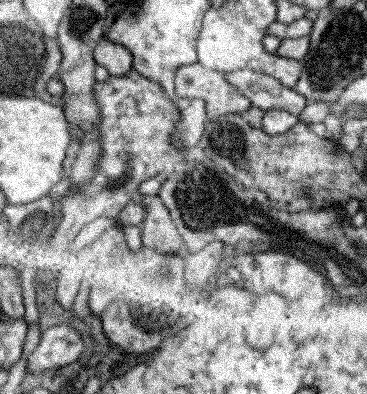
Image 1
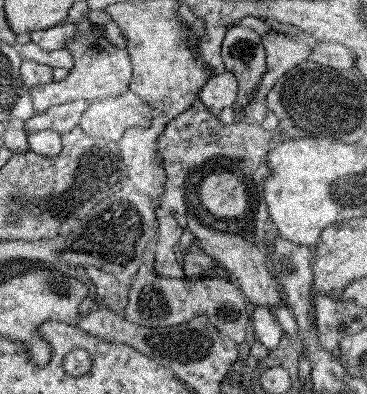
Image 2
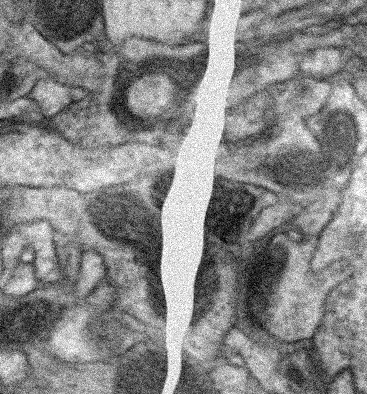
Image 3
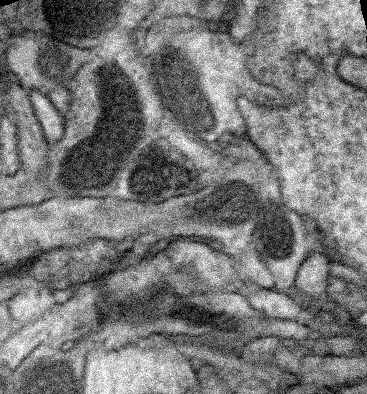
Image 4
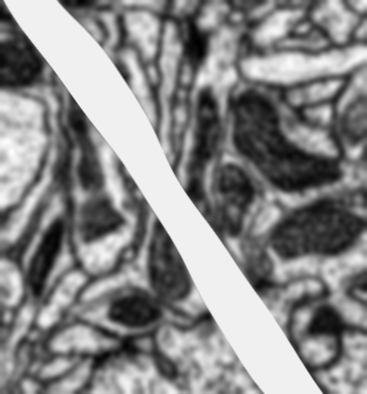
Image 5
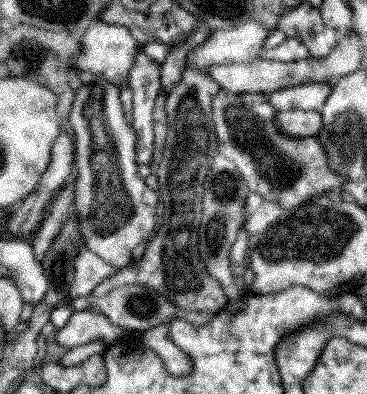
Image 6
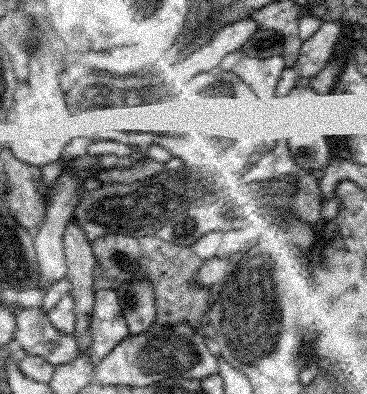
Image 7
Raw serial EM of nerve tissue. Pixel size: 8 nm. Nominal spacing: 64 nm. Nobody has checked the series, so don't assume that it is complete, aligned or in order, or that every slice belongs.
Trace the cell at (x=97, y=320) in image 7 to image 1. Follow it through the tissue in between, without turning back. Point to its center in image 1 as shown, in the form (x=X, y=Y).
(x=276, y=123)

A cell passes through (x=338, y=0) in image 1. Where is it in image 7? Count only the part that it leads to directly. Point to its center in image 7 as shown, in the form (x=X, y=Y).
(x=36, y=368)

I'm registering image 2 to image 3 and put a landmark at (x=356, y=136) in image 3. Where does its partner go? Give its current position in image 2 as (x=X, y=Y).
(x=188, y=361)

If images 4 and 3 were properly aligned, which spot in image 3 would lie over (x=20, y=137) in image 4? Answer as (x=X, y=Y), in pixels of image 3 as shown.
(x=57, y=256)

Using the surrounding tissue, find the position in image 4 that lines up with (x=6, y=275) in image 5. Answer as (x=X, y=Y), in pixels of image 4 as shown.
(x=256, y=357)

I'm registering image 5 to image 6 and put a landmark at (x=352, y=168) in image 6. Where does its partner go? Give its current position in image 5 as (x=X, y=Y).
(x=355, y=166)

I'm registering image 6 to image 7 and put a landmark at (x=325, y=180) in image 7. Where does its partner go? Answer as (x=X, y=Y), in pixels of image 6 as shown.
(x=172, y=320)

